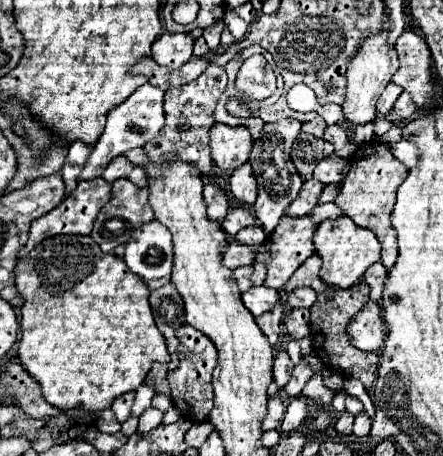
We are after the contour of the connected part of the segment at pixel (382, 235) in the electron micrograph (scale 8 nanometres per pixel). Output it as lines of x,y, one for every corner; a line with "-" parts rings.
368,142
354,152
350,170
342,184
342,190
338,192
334,200
348,218
352,218
358,226
368,228
376,234
376,238
382,244
382,264
386,268
392,268
398,256
396,230
390,222
390,214
396,202
396,190
404,182
406,174
408,174
408,168
392,156
392,150
388,146
380,142

